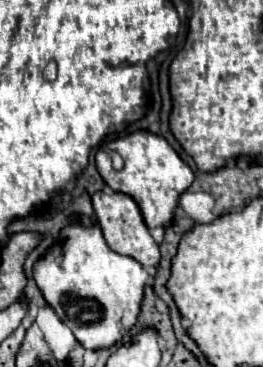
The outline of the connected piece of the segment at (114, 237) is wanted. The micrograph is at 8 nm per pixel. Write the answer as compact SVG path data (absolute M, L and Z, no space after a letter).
M100 190L92 196L92 206L98 218L98 226L104 232L104 238L108 242L108 246L124 256L134 258L136 262L140 262L142 266L158 266L160 262L160 248L154 242L154 238L150 236L150 230L142 218L142 212L138 208L138 204L134 202L132 196L122 194L122 192L106 192Z

